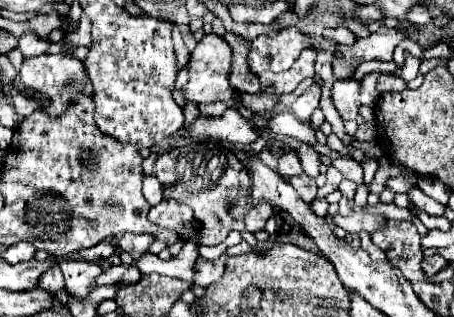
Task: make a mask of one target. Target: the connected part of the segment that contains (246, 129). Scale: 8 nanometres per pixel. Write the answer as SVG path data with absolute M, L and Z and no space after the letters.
M226 109L224 115L220 115L220 117L208 117L202 113L190 127L182 129L182 137L250 145L258 139L258 133L256 133L256 125L252 121L244 119L234 109Z

